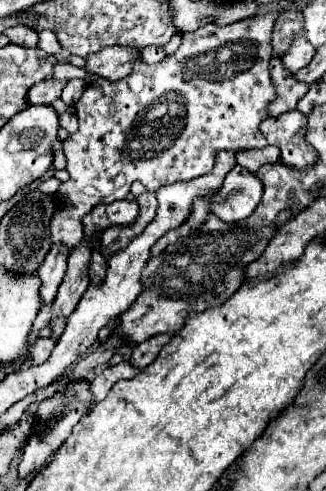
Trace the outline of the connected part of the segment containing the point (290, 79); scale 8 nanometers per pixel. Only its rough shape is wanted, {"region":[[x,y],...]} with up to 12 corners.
{"region":[[271,59],[271,79],[277,99],[271,117],[293,111],[309,85]]}

